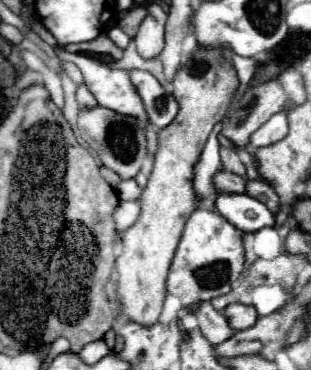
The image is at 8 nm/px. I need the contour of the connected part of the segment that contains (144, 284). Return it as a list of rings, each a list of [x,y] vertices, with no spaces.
[[[203,46],[195,48],[193,58],[177,72],[175,80],[173,80],[173,96],[179,102],[179,114],[171,122],[171,126],[167,126],[165,130],[159,132],[159,148],[155,154],[153,172],[149,176],[145,190],[141,192],[141,216],[129,230],[125,230],[121,254],[115,262],[115,268],[119,274],[117,294],[119,294],[121,314],[133,322],[149,326],[149,324],[155,324],[159,320],[163,300],[167,294],[165,292],[165,280],[167,280],[171,258],[175,254],[175,248],[179,244],[179,238],[181,238],[181,232],[183,232],[187,218],[197,210],[197,194],[193,188],[195,164],[201,156],[201,150],[207,144],[207,138],[209,138],[213,126],[217,122],[223,122],[223,118],[227,118],[227,110],[229,110],[229,104],[231,104],[237,88],[239,88],[237,72],[233,66],[225,66],[225,56],[221,54],[221,50],[203,50]]]

